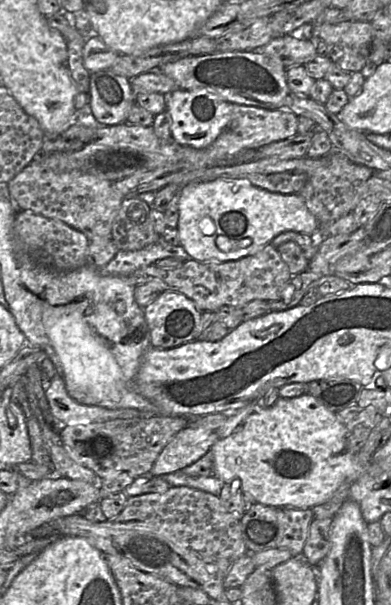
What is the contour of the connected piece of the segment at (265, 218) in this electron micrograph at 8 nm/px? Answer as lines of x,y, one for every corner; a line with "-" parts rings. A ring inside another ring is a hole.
215,179
188,183
178,191
179,218
177,230
180,245
193,260
199,262
226,262
254,255
280,233
296,231
312,234
318,228
318,221
309,211
304,199
299,194
281,194
270,192
251,184
247,179
-
219,236
228,237
232,249
222,251
216,245

